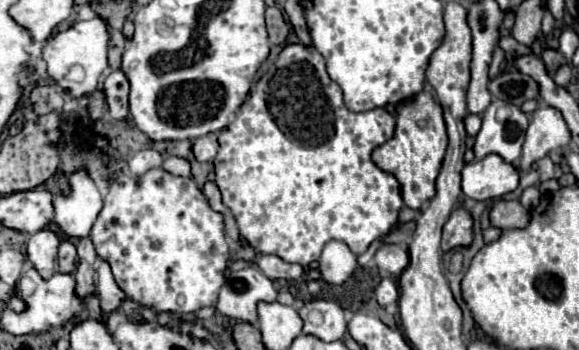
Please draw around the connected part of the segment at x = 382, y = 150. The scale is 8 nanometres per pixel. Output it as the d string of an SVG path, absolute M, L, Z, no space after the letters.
M421 92L413 100L399 104L395 118L397 118L395 136L373 150L373 162L381 170L393 174L399 180L405 206L419 210L425 202L429 202L435 196L435 178L439 174L447 150L443 110L429 92Z

